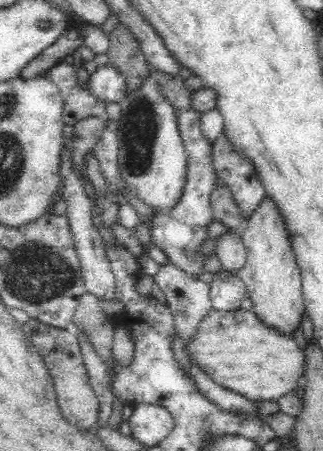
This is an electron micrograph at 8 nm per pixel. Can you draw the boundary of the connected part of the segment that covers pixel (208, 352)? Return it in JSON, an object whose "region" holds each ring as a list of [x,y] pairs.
{"region":[[[211,308],[198,323],[195,333],[192,338],[184,345],[184,351],[190,355],[190,361],[194,363],[197,367],[200,367],[215,383],[226,387],[227,390],[235,391],[253,401],[277,401],[280,397],[283,397],[301,384],[299,379],[303,375],[305,356],[304,351],[299,348],[299,345],[295,342],[293,337],[283,335],[280,331],[273,329],[272,327],[267,327],[261,320],[256,316],[256,313],[252,310],[236,309],[233,311],[219,311],[215,308]]]}

